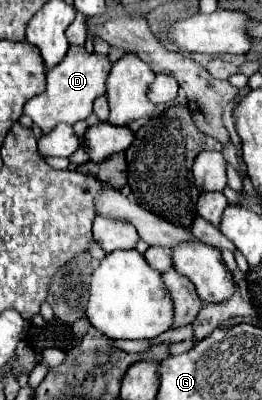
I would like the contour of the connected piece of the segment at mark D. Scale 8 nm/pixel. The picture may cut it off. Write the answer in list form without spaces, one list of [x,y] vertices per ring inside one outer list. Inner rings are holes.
[[[71,46],[67,56],[61,60],[61,64],[47,70],[47,90],[41,92],[39,96],[33,96],[29,102],[25,102],[23,114],[27,114],[33,120],[33,124],[41,128],[43,134],[53,130],[61,122],[73,126],[75,122],[85,120],[93,112],[95,98],[107,92],[105,82],[107,82],[109,70],[111,70],[109,58],[87,54],[85,48]]]

